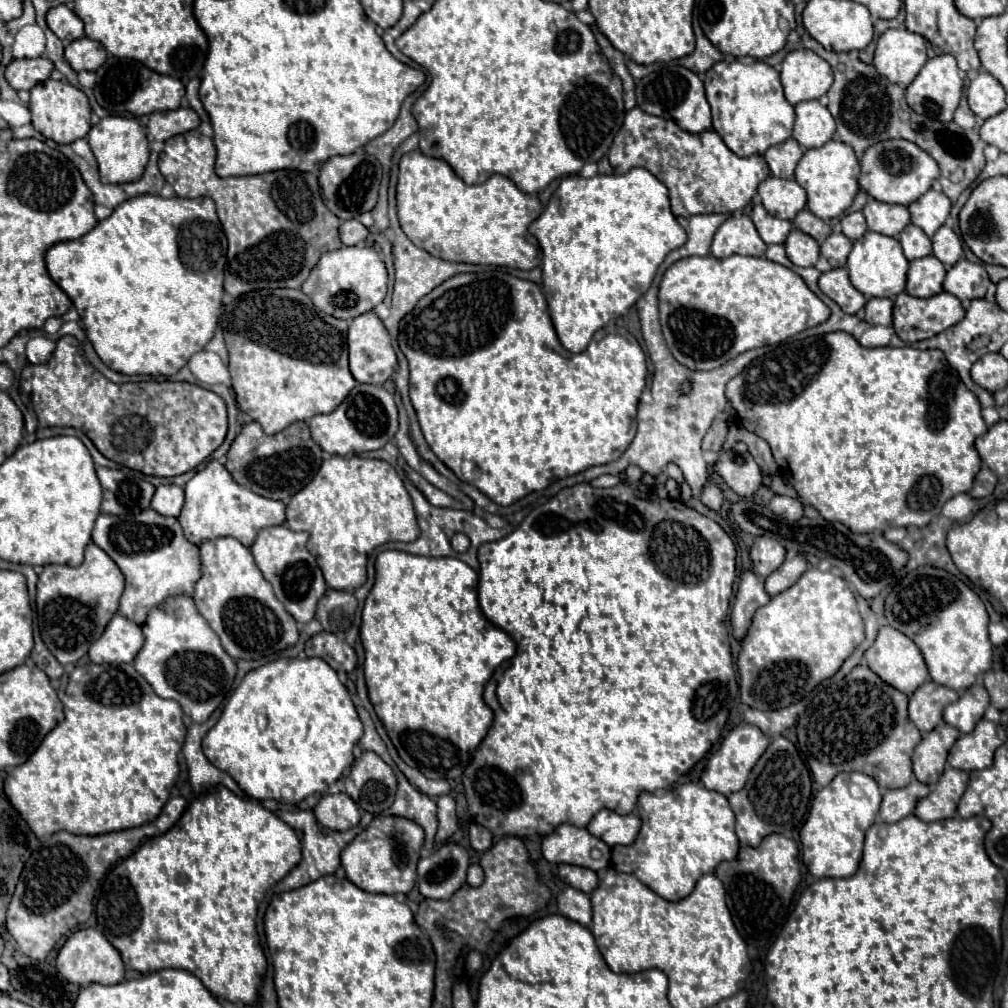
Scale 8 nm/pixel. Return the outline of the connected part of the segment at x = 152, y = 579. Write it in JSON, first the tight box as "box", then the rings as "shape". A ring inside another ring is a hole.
{"box":[93,508,199,624],"shape":[[[151,508],[127,516],[99,514],[93,528],[93,542],[113,558],[125,576],[119,614],[127,620],[143,624],[147,614],[167,596],[193,594],[193,584],[199,580],[199,548],[183,536],[177,518],[161,516]]]}

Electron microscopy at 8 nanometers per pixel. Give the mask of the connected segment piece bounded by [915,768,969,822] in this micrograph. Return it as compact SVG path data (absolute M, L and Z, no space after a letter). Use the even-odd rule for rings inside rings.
M947 768L929 796L921 798L915 808L915 816L923 822L935 822L951 818L957 810L957 802L967 788L969 774L957 768Z

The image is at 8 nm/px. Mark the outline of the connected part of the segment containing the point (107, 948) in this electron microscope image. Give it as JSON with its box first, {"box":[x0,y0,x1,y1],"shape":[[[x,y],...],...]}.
{"box":[57,928,123,984],"shape":[[[81,928],[77,932],[73,932],[67,942],[61,946],[59,954],[57,954],[57,970],[61,972],[61,976],[65,976],[69,982],[73,984],[91,984],[91,982],[99,982],[99,984],[119,984],[123,982],[123,962],[119,952],[107,942],[107,938],[95,930],[95,928]]]}

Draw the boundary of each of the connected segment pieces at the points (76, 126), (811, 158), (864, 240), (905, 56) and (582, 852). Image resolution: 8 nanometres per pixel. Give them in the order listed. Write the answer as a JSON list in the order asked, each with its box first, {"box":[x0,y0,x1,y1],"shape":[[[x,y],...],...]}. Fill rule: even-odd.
[{"box":[29,80,91,144],"shape":[[[45,80],[31,88],[31,102],[29,110],[33,116],[33,126],[37,132],[41,132],[45,138],[51,138],[57,144],[71,144],[79,138],[85,138],[91,128],[91,106],[87,96],[71,86],[65,80]]]},{"box":[795,140,859,220],"shape":[[[829,140],[819,148],[811,148],[803,154],[795,168],[795,180],[807,192],[807,210],[811,210],[821,220],[831,220],[841,216],[851,204],[859,190],[859,160],[851,146],[839,140]]]},{"box":[847,230,909,298],"shape":[[[867,230],[859,240],[853,242],[853,250],[847,258],[847,270],[849,270],[851,284],[865,298],[873,298],[873,296],[895,298],[897,294],[901,294],[905,290],[907,266],[909,266],[909,262],[903,256],[899,240],[895,240],[891,236],[885,236],[885,234],[871,232],[871,230]]]},{"box":[873,26,925,84],"shape":[[[905,26],[889,28],[879,36],[873,66],[889,82],[911,84],[925,62],[925,40],[919,34],[909,32]]]},{"box":[541,824,611,870],"shape":[[[559,824],[541,844],[543,856],[553,864],[575,864],[589,870],[601,870],[609,866],[611,848],[601,840],[589,834],[585,828],[571,824]],[[597,848],[601,858],[591,858],[591,850]]]}]

